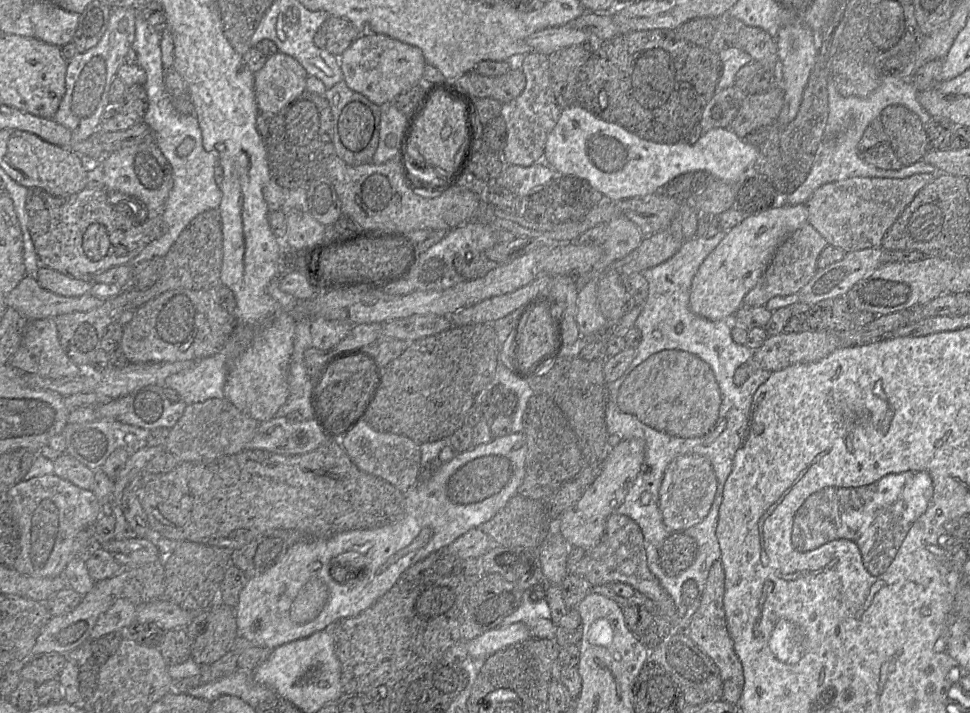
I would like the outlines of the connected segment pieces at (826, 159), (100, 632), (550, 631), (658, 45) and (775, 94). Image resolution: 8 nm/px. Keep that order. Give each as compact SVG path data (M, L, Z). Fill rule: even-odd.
M881 75L879 86L867 97L842 96L830 77L827 85L829 116L822 141L814 158L811 172L803 184L791 195L782 198L787 205L805 205L814 192L821 186L854 177L903 179L915 174L938 174L930 164L920 160L899 170L883 170L867 164L857 155L858 143L871 121L879 117L881 111L889 105L903 105L918 115L924 126L932 120L932 116L918 101L919 91L912 83L912 78Z
M118 598L112 606L99 617L90 633L90 641L95 641L113 632L124 632L135 621L136 608L124 598Z
M524 590L520 606L511 615L505 617L501 626L516 622L524 623L532 637L555 640L558 625L551 619L549 605L546 599L532 600L530 590Z
M643 30L628 33L619 33L609 40L597 41L595 48L582 66L576 82L576 104L582 106L598 118L617 124L639 137L660 144L673 145L677 143L688 143L689 135L694 127L699 123L703 109L717 91L717 85L722 77L723 65L719 58L719 52L714 52L706 46L698 46L688 42L676 33L675 30Z
M776 85L767 92L747 94L730 129L741 139L752 131L776 123L784 104L784 92Z

